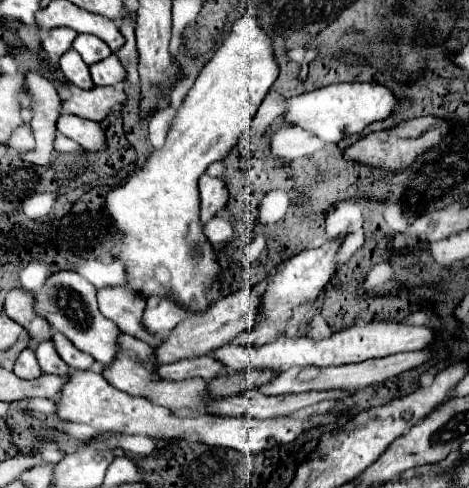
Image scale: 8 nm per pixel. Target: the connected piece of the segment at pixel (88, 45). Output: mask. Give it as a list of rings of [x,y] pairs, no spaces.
[[[77,35],[73,41],[73,49],[83,57],[87,65],[93,65],[111,55],[109,45],[93,35]]]

